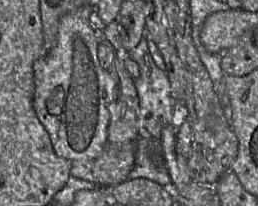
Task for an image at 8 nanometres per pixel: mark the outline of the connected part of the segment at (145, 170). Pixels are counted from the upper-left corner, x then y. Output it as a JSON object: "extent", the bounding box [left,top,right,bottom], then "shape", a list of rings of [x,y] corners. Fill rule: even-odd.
{"extent":[128,132,172,188],"shape":[[[140,132],[136,140],[135,164],[128,179],[146,178],[152,180],[165,188],[172,187],[171,177],[168,172],[159,171],[151,162],[148,155],[148,146],[155,139],[148,132]]]}

